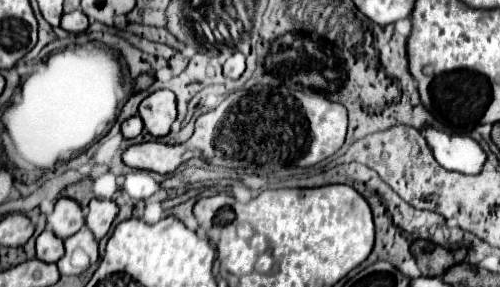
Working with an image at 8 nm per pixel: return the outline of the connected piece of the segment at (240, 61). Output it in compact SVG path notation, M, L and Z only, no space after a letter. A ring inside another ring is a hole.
M235 52L231 58L227 58L225 60L225 64L223 64L223 76L227 76L227 78L239 78L241 74L243 74L243 70L245 70L245 56L241 54L241 52Z

